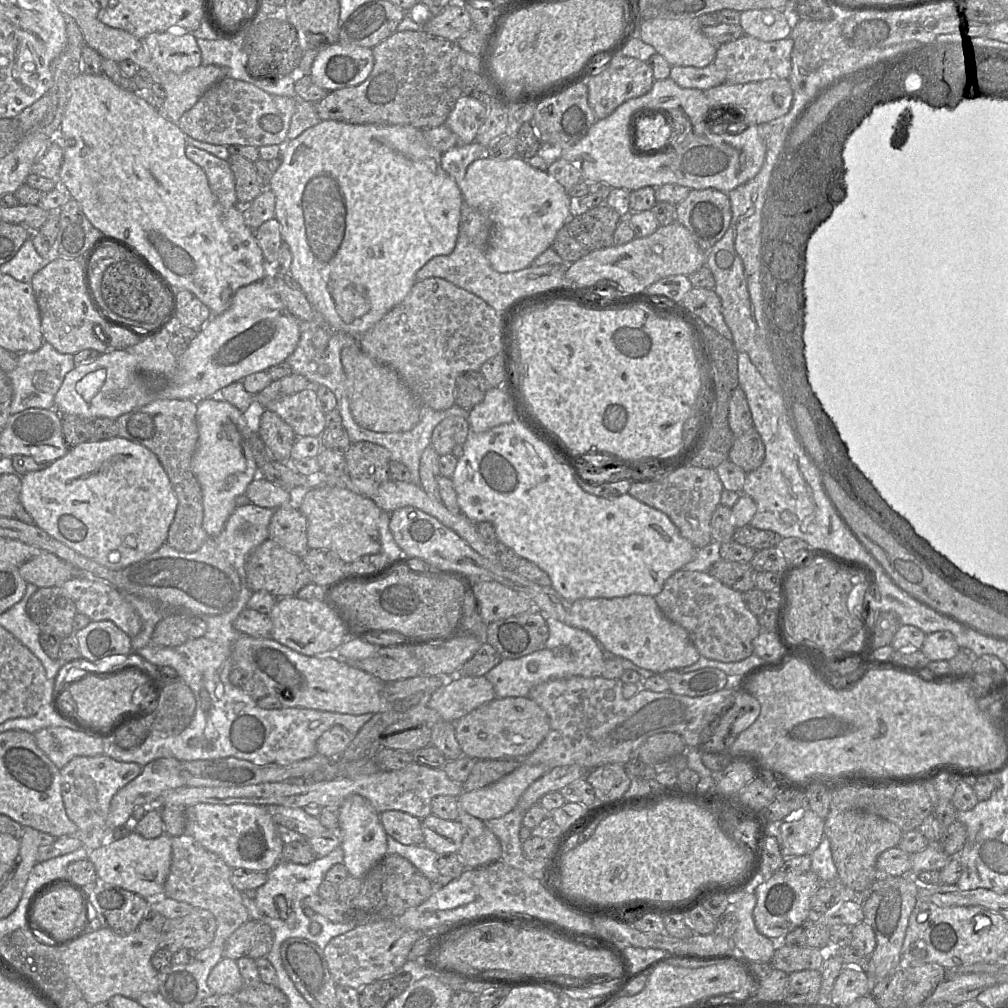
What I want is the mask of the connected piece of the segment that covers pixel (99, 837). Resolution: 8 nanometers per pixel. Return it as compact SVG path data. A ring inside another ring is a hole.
M106 755L77 756L60 769L61 794L66 813L77 826L77 837L88 851L97 849L112 838L108 827L110 803L114 795L141 772L143 766L117 761Z

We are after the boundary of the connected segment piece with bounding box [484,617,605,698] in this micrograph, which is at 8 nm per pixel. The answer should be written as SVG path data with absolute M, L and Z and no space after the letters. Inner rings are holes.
M547 617L546 622L549 638L544 648L518 659L502 659L484 675L492 683L496 698L528 697L533 687L554 679L602 677L605 652L589 632L566 625L553 617Z

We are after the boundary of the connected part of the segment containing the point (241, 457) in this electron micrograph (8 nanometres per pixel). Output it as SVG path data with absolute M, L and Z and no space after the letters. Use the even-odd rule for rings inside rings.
M211 397L197 402L196 419L198 425L198 443L191 461L191 470L202 491L203 528L209 537L217 537L225 527L228 518L236 509L236 498L245 495L248 485L259 476L259 468L250 448L250 434L253 432L246 419L235 406Z

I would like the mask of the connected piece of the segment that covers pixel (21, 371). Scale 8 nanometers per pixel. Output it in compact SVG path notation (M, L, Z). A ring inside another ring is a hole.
M45 341L36 352L19 353L16 368L7 374L13 389L10 414L13 415L29 408L54 409L55 396L65 376L75 366L72 354L61 354Z

